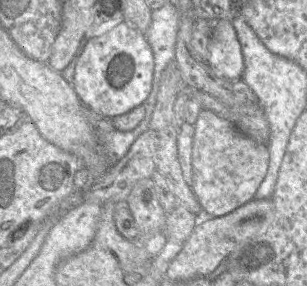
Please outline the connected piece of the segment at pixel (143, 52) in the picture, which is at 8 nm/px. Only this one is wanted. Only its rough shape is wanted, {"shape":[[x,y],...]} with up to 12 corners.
{"shape":[[122,21],[88,40],[73,88],[114,118],[144,104],[154,56]]}

